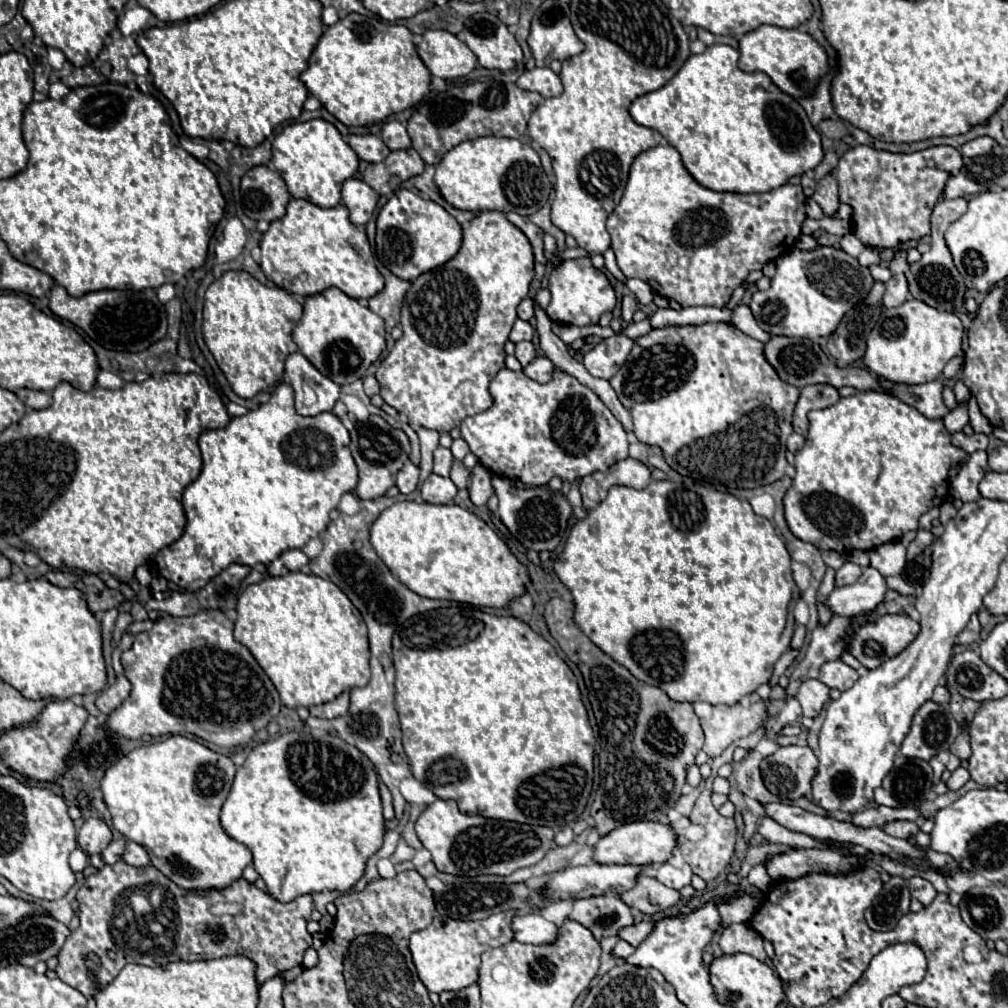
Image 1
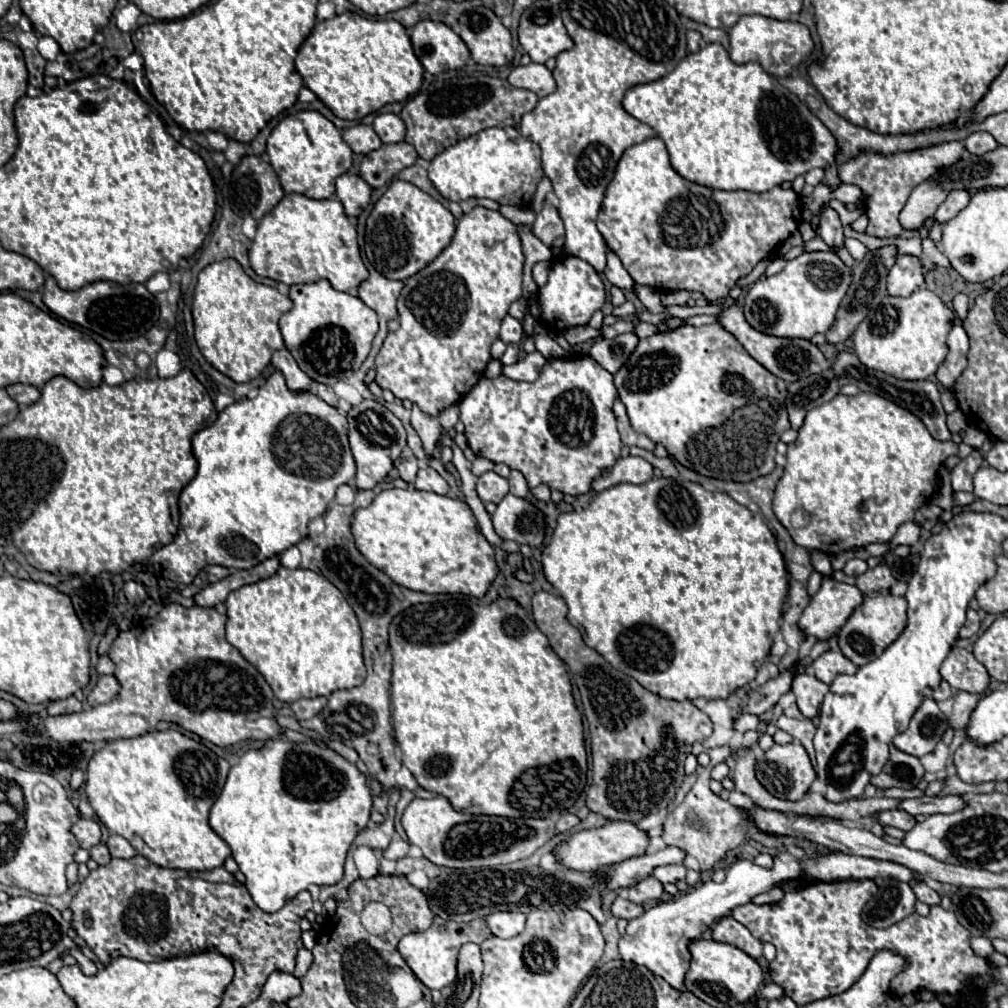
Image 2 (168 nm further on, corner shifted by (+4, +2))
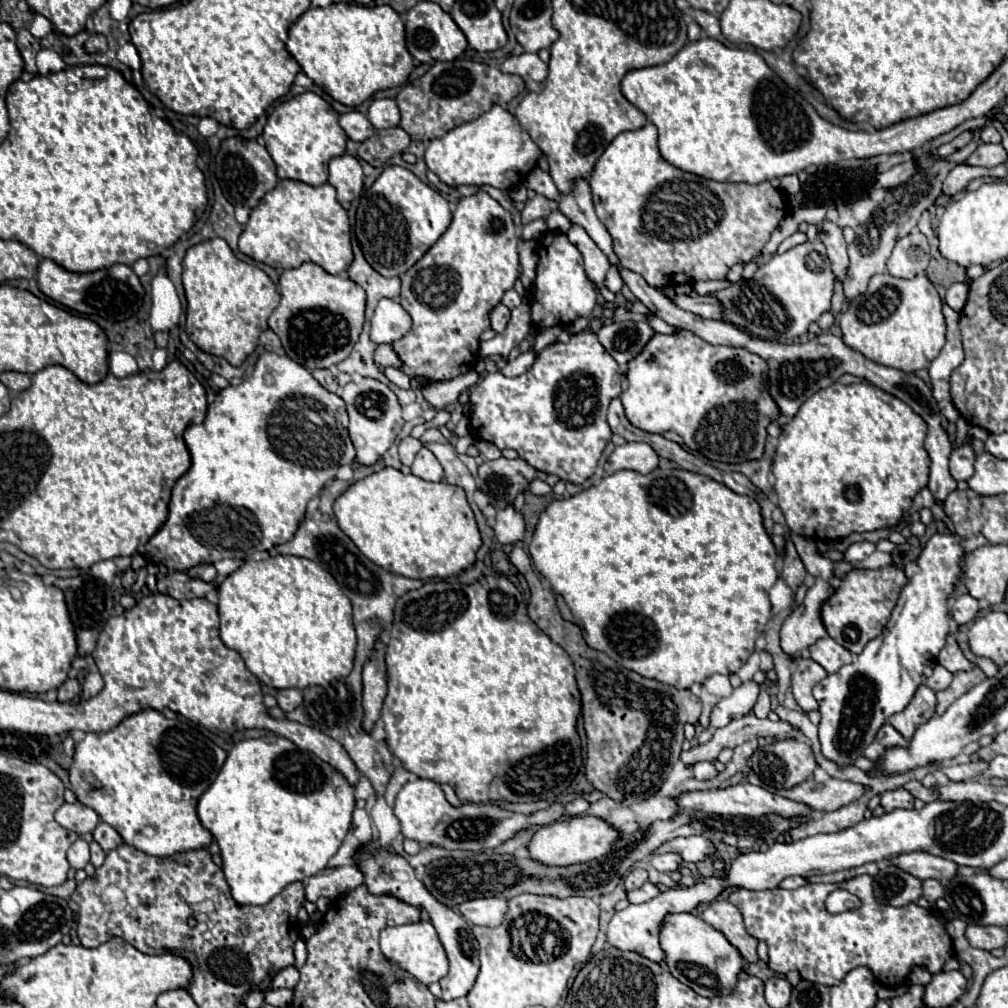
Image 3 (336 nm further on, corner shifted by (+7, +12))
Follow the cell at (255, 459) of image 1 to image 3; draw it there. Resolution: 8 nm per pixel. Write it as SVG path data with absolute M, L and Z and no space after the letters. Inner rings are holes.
M264 353L260 355L260 359L256 361L256 367L252 371L252 375L248 375L240 385L230 385L226 389L222 389L216 397L216 401L208 407L206 419L200 425L190 425L184 431L184 441L188 445L188 451L192 455L192 467L176 481L174 489L172 489L172 499L170 499L170 513L168 513L168 521L164 523L164 527L146 543L146 559L158 565L166 565L168 569L174 571L188 571L190 567L198 565L198 563L216 563L220 559L246 559L250 553L266 549L270 551L272 547L286 543L292 539L292 535L296 533L300 521L304 519L304 511L310 499L314 499L320 489L328 483L328 479L336 477L338 467L342 465L350 465L354 463L354 447L352 441L348 437L348 415L346 415L346 405L344 401L326 391L312 375L310 371L306 371L302 365L298 365L296 361L288 359L288 357L280 357L276 353ZM172 525L180 525L182 527L182 537L174 539L170 537L170 527Z

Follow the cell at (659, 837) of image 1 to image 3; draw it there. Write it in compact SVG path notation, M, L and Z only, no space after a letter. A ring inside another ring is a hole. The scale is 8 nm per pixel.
M578 815L570 819L556 821L552 825L544 825L532 837L528 851L530 857L536 861L544 861L544 865L576 865L584 861L592 861L596 857L604 857L608 849L620 839L620 831L608 825L604 819L594 815Z

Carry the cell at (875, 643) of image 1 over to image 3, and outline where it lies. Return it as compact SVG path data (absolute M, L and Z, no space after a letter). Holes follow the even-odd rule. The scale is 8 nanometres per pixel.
M882 567L878 571L852 569L842 579L842 585L836 589L836 593L822 607L822 621L828 629L828 635L844 649L858 655L868 645L868 641L876 639L882 633L904 583L906 575L896 567Z

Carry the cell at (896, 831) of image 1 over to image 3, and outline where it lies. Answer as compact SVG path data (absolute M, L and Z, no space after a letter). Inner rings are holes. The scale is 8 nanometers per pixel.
M896 789L896 791L888 791L882 795L880 805L884 807L886 813L894 811L894 809L914 809L914 797L906 791L906 789Z

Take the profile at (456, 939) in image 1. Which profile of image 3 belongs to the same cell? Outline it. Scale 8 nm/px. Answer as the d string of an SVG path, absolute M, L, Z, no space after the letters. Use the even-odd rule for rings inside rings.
M418 921L418 923L396 925L396 927L384 929L380 933L380 949L390 961L398 963L402 969L406 969L424 985L440 981L448 973L448 959L446 959L444 947L440 945L438 933L430 921Z

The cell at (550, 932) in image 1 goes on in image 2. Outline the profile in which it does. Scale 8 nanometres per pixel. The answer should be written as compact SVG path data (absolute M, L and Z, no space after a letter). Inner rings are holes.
M497 911L495 915L487 915L483 917L489 931L495 935L495 937L501 937L501 939L509 939L509 937L515 937L517 933L523 931L525 927L525 915L523 913L507 913L507 911Z

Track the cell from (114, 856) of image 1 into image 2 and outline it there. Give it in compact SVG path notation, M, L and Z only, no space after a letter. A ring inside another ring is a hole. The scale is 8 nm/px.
M99 843L91 849L91 859L97 863L97 865L107 865L111 861L111 855L109 855L109 849L105 843Z

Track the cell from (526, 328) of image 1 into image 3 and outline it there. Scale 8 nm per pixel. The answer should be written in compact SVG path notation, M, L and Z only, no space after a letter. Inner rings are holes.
M498 305L498 307L490 313L490 323L492 323L492 329L494 329L496 333L502 333L502 331L506 329L508 321L510 321L510 309L504 307L504 305Z

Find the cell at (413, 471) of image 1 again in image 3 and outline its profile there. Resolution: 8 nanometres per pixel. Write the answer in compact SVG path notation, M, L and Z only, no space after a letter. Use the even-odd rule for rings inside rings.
M404 437L404 439L400 441L400 445L398 445L400 461L410 467L412 461L414 461L414 457L416 457L416 453L418 453L420 449L422 449L422 443L420 443L418 439L414 439L414 437Z

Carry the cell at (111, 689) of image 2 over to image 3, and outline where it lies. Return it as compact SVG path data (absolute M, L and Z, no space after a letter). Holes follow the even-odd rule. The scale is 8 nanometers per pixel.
M98 671L96 673L88 673L86 675L86 681L82 685L82 699L90 699L90 697L98 695L102 691L102 687L104 687L102 675Z

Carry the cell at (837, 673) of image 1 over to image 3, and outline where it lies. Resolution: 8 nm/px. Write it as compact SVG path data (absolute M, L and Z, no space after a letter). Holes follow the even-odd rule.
M822 637L810 647L810 655L816 663L820 663L826 673L836 673L842 665L852 661L852 653L838 645L832 637Z

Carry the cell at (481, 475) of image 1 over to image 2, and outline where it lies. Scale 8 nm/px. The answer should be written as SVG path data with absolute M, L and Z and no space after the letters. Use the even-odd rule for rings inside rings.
M487 471L477 479L477 493L483 503L501 503L509 493L509 481L495 471Z

